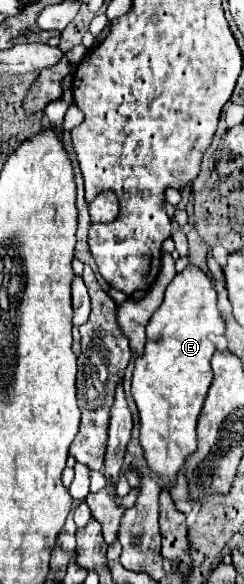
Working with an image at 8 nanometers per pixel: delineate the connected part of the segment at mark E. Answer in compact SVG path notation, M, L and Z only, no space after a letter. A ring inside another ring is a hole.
M188 264L164 292L162 306L146 326L146 350L136 360L132 396L140 416L140 444L148 468L158 474L160 490L170 490L186 458L196 450L196 420L212 384L210 358L214 336L224 334L226 324L216 306L216 288L198 268Z

